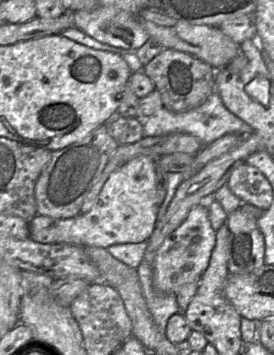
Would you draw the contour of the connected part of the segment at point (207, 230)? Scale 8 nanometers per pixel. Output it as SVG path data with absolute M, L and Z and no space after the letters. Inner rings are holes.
M206 204L191 208L183 223L168 235L158 249L153 262L153 286L163 293L174 293L183 285L197 282L207 269L216 244L216 232L209 221Z

